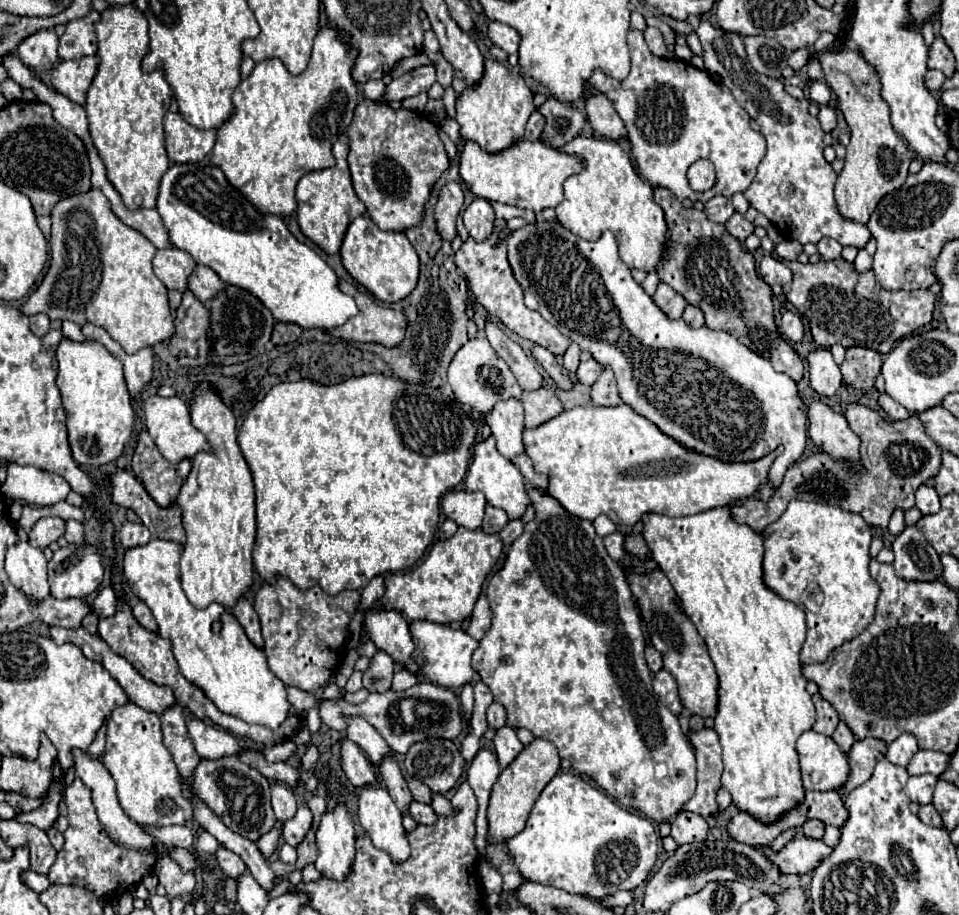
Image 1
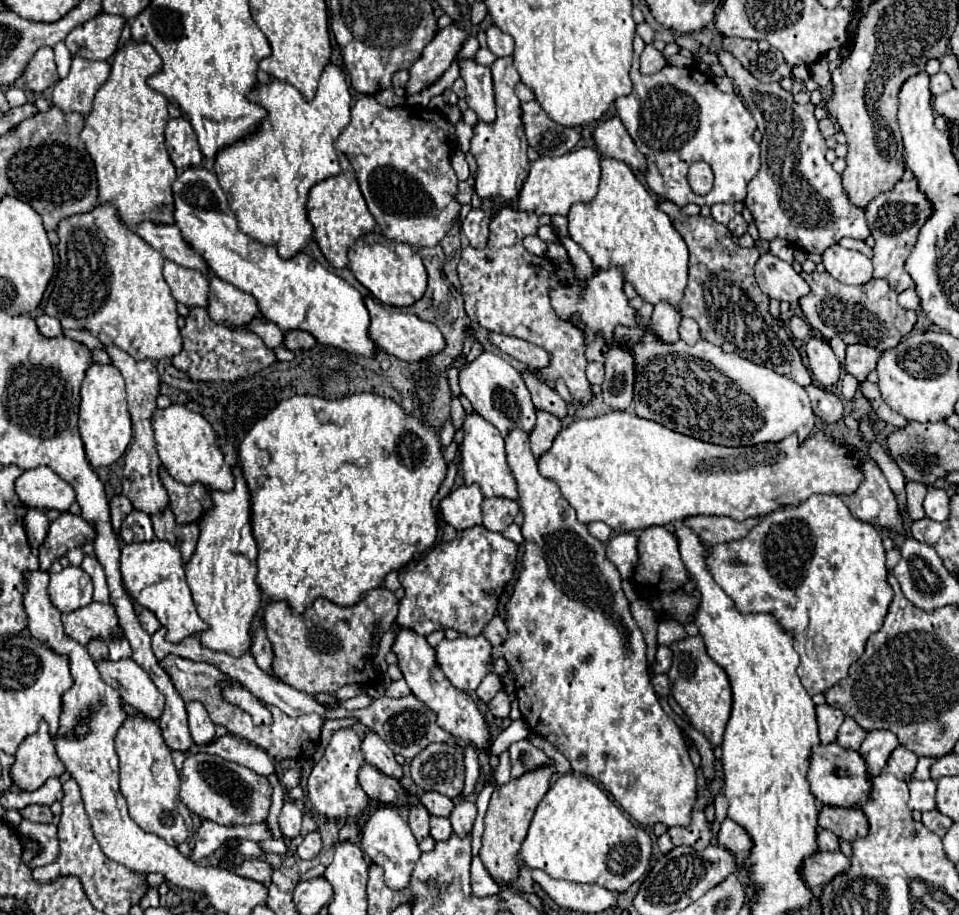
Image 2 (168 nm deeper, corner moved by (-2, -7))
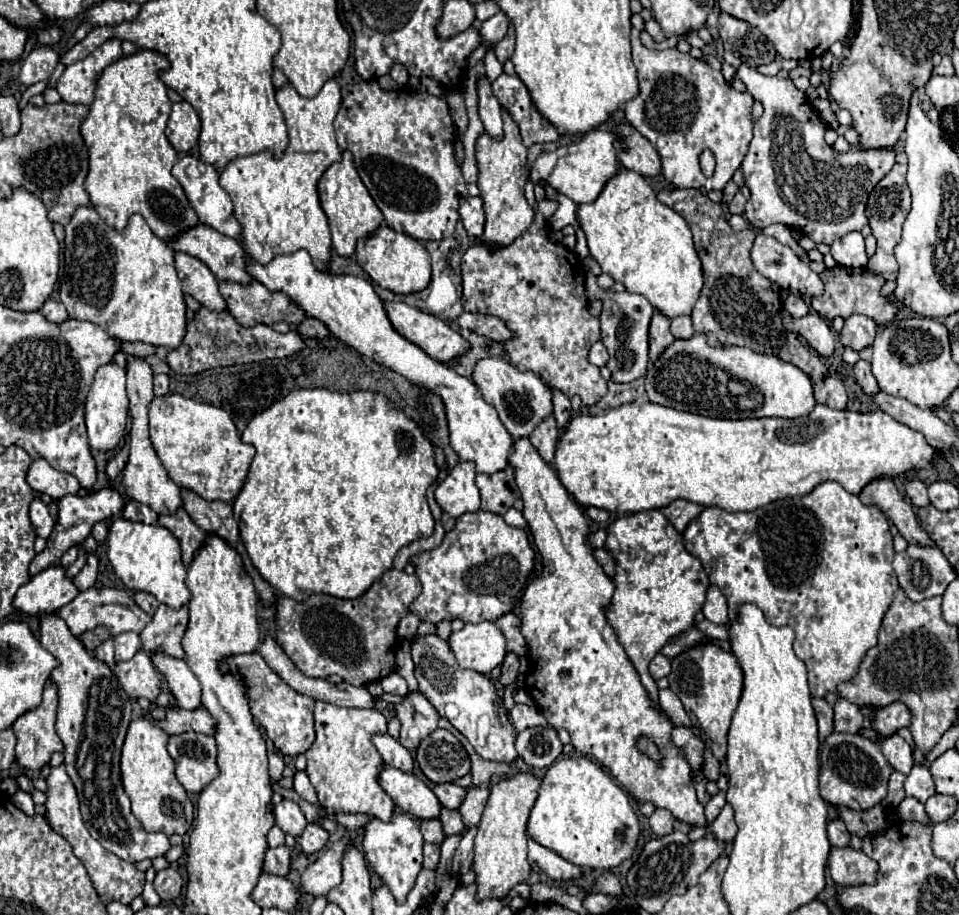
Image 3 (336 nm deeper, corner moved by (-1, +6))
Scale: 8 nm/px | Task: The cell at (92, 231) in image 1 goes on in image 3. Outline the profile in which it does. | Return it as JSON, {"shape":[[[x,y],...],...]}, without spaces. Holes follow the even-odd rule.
{"shape":[[[80,206],[72,220],[64,226],[66,230],[66,246],[64,246],[64,276],[60,278],[60,302],[66,306],[68,310],[68,316],[70,318],[76,318],[76,320],[88,320],[92,324],[98,324],[102,328],[106,328],[106,332],[112,336],[112,338],[118,338],[118,340],[124,340],[124,342],[146,342],[146,344],[154,344],[154,346],[162,346],[162,348],[178,348],[184,334],[186,334],[186,304],[184,304],[184,296],[182,296],[182,288],[180,288],[180,280],[176,276],[176,270],[174,270],[174,250],[162,240],[158,238],[150,226],[146,224],[146,220],[140,216],[140,214],[132,214],[130,220],[128,220],[128,226],[124,230],[114,230],[112,226],[108,226],[100,214],[92,208],[92,206]]]}

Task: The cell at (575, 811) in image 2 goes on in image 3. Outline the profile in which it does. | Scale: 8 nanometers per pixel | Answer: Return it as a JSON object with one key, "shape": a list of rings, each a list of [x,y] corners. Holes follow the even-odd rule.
{"shape":[[[572,756],[572,758],[558,760],[554,762],[554,766],[548,768],[538,792],[538,800],[530,812],[526,832],[534,842],[542,844],[548,850],[554,850],[558,856],[562,856],[564,860],[580,868],[610,870],[632,856],[638,836],[640,836],[640,826],[630,806],[630,796],[620,786],[616,786],[614,780],[590,758]]]}

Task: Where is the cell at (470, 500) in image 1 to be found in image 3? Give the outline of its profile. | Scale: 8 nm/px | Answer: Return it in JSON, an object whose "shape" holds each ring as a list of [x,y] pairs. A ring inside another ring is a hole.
{"shape":[[[458,462],[436,488],[436,502],[444,512],[458,518],[464,512],[476,512],[480,508],[480,494],[474,484],[476,470],[472,462]]]}

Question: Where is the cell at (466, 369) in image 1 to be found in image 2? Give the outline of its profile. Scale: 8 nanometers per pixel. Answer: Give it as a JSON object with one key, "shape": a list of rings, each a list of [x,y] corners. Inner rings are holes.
{"shape":[[[481,353],[471,365],[467,365],[459,373],[459,387],[461,393],[467,395],[473,409],[483,415],[489,423],[493,423],[503,437],[507,437],[513,429],[523,429],[527,433],[535,427],[535,405],[531,401],[531,393],[523,383],[523,375],[515,371],[505,359],[495,353]]]}

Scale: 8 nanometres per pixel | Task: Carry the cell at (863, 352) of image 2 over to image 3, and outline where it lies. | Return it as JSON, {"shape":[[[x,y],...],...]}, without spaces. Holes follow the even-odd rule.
{"shape":[[[854,314],[846,320],[842,332],[840,332],[840,342],[846,348],[852,348],[856,352],[872,346],[874,336],[878,332],[878,326],[874,320],[862,316],[862,314]]]}

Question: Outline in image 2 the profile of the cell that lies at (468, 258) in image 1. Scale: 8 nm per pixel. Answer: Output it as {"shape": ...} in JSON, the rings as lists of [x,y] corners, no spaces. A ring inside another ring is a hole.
{"shape":[[[503,207],[499,215],[491,219],[487,245],[483,249],[475,249],[471,245],[463,249],[457,273],[465,299],[465,311],[471,321],[477,321],[487,331],[505,333],[543,347],[549,353],[549,365],[543,367],[543,371],[533,369],[533,373],[545,381],[563,379],[573,399],[585,405],[595,397],[585,377],[585,335],[569,321],[559,319],[551,307],[551,263],[543,257],[527,253],[523,247],[523,239],[527,235],[535,235],[537,229],[539,221],[533,211],[527,213]],[[531,263],[543,263],[543,275],[535,275],[535,271],[531,271]]]}

